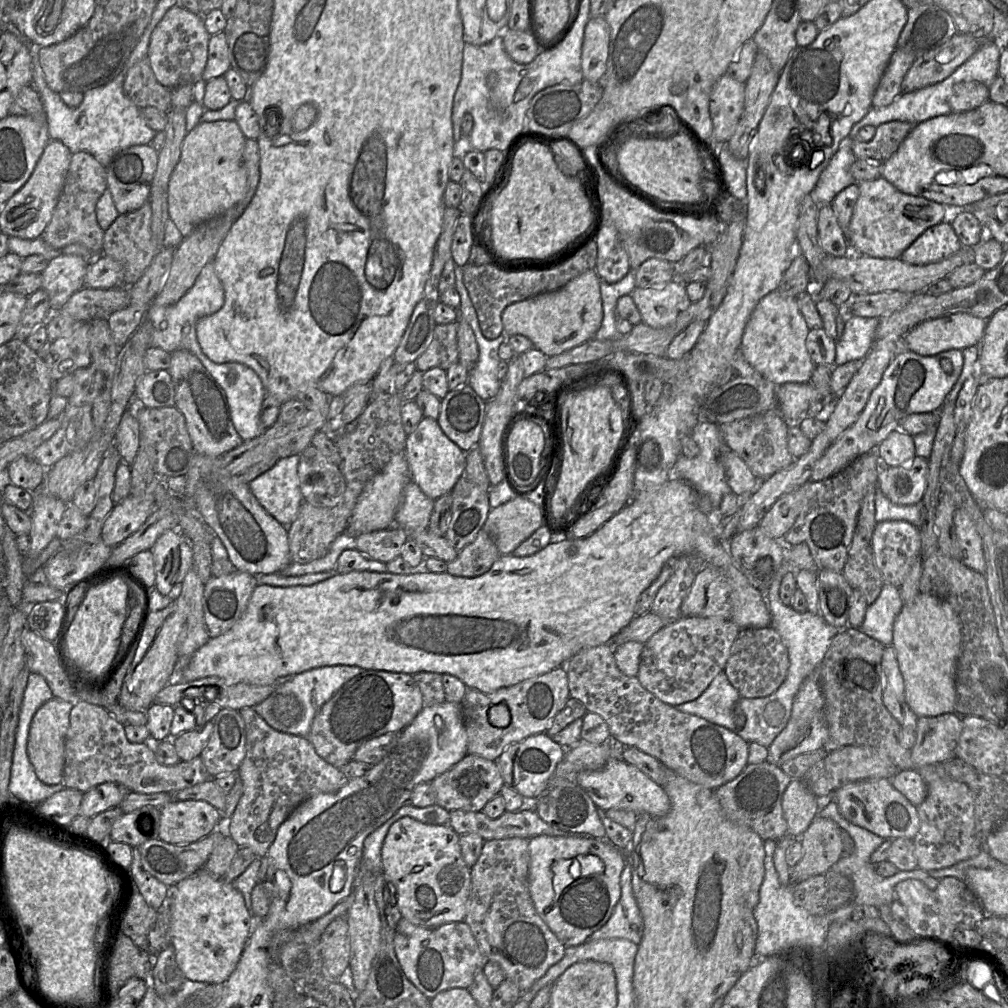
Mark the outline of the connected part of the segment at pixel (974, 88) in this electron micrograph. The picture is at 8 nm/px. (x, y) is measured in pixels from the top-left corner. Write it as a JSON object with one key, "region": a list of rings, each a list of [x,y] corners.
{"region":[[[962,81],[954,85],[949,97],[951,111],[955,113],[973,110],[989,100],[989,87],[978,81]]]}

